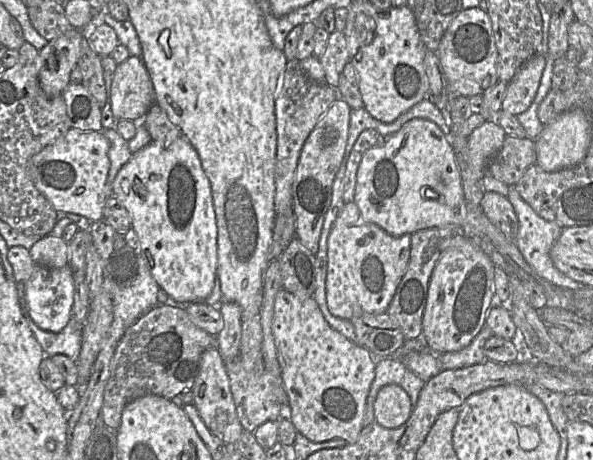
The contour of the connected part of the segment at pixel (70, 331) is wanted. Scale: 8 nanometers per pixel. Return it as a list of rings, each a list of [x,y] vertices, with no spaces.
[[[29,317],[27,322],[45,355],[63,354],[76,362],[82,344],[82,323],[72,317],[62,331],[53,333],[39,328]]]

